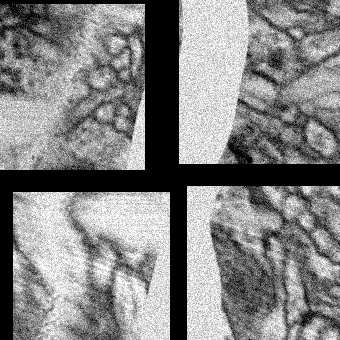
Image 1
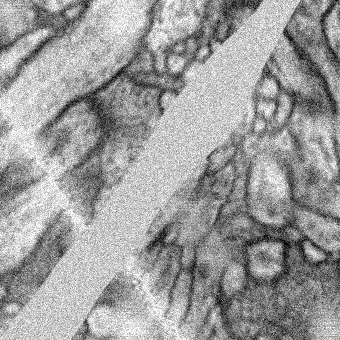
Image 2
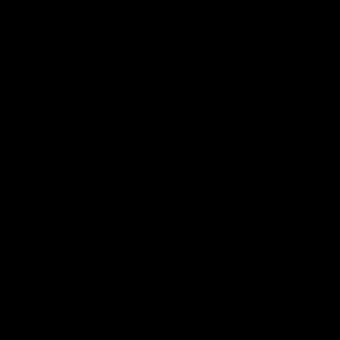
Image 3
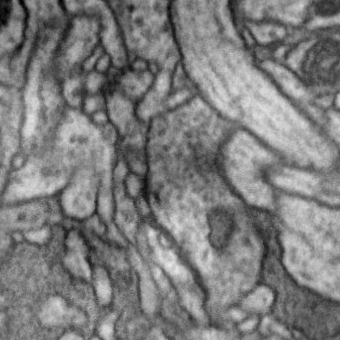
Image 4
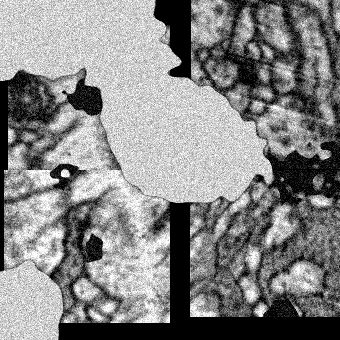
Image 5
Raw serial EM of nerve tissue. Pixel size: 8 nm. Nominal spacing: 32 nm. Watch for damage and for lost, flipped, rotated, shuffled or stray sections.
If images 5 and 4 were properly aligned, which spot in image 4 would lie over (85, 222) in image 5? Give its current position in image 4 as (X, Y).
(261, 229)

